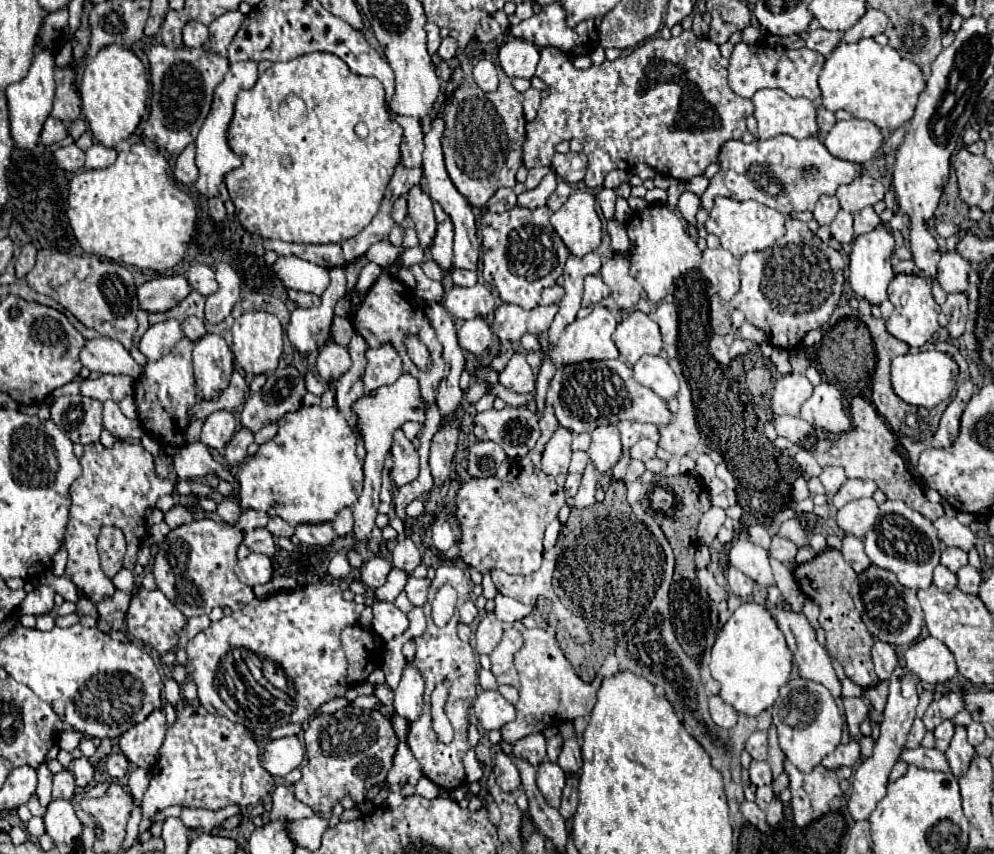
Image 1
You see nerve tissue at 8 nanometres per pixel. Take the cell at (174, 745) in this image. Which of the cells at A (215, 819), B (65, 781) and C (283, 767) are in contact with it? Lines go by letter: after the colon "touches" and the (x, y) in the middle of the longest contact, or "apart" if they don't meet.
A: touches (214, 809)
B: apart
C: touches (265, 768)

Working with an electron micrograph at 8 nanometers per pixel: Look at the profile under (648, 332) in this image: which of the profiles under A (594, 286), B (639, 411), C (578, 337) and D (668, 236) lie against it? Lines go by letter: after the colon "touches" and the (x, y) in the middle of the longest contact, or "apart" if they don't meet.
A: apart
B: touches (623, 363)
C: touches (614, 343)
D: touches (651, 299)

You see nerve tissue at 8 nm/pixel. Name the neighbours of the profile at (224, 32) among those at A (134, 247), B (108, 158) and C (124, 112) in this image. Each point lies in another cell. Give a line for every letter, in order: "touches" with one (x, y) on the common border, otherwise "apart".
A: touches (158, 149)
B: apart
C: touches (149, 96)

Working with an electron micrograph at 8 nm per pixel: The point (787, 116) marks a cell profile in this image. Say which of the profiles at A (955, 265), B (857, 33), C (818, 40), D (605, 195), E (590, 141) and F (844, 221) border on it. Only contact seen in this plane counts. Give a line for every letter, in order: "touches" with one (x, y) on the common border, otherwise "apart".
A: apart
B: apart
C: apart
D: apart
E: touches (753, 106)
F: apart

